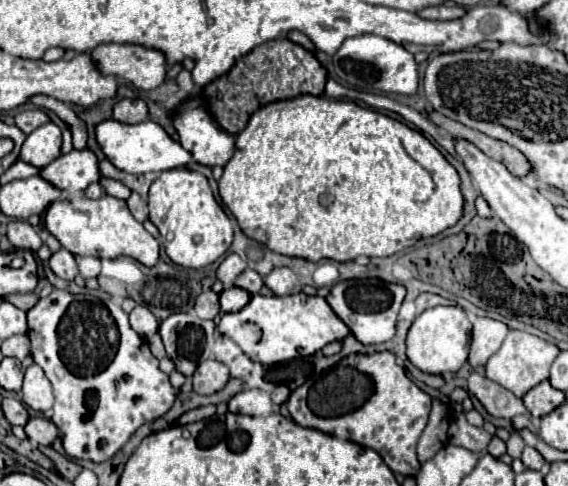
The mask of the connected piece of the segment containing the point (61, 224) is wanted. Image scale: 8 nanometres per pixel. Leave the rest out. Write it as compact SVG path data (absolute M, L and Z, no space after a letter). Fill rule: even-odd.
M102 194L98 200L86 196L78 202L56 200L50 204L44 216L48 232L60 242L62 248L76 256L96 256L96 258L118 258L130 256L144 266L154 266L160 256L158 240L136 220L132 218L124 200Z

